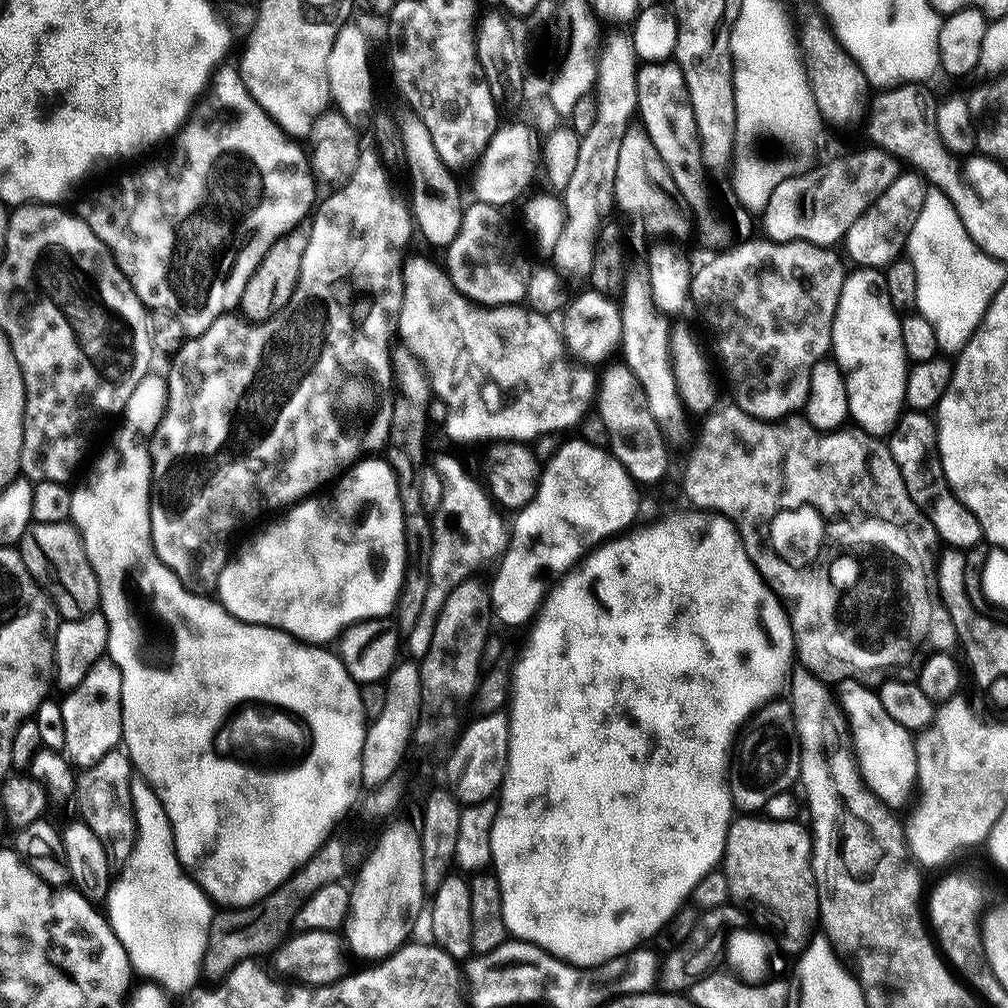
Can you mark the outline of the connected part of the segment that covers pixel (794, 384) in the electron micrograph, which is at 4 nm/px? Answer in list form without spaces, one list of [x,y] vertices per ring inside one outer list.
[[[744,238],[744,240],[739,244],[739,242],[733,243],[731,247],[727,250],[720,250],[715,253],[716,256],[713,260],[708,260],[705,262],[701,268],[697,267],[692,274],[692,291],[690,293],[690,304],[694,309],[696,307],[696,312],[700,315],[700,320],[705,324],[706,327],[712,331],[712,348],[716,351],[716,356],[720,359],[720,368],[724,371],[724,380],[728,383],[728,388],[732,391],[732,396],[730,396],[731,403],[736,404],[745,412],[750,414],[755,418],[755,420],[771,420],[773,422],[780,422],[785,419],[789,414],[796,414],[803,409],[804,403],[808,401],[808,395],[810,394],[810,374],[812,373],[812,367],[814,367],[819,360],[825,359],[829,355],[832,346],[832,323],[834,322],[834,314],[838,310],[838,298],[842,294],[842,282],[846,275],[846,267],[844,268],[845,261],[842,259],[841,253],[839,251],[833,250],[831,247],[823,246],[821,244],[811,244],[810,242],[802,242],[801,240],[791,240],[790,242],[778,242],[777,240],[769,240],[767,238],[759,238],[760,240],[748,240],[752,238]]]

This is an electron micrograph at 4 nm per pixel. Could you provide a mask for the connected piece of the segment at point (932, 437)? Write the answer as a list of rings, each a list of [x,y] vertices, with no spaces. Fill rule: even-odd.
[[[905,411],[887,437],[886,443],[902,474],[902,482],[906,482],[906,494],[910,494],[910,498],[914,498],[922,514],[926,514],[926,518],[934,526],[937,537],[947,547],[961,550],[973,548],[981,543],[984,531],[978,518],[974,518],[968,507],[953,494],[942,470],[935,419],[928,412]]]

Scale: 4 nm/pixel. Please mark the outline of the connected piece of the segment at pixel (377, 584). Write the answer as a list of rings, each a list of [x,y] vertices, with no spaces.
[[[360,458],[357,459],[331,487],[332,486],[332,493],[330,493],[329,496],[312,494],[291,505],[291,507],[281,515],[285,515],[281,520],[276,520],[273,524],[266,525],[237,556],[235,553],[235,555],[229,559],[228,563],[225,564],[222,574],[216,583],[214,592],[220,601],[220,605],[224,607],[230,615],[234,618],[238,618],[242,622],[261,624],[267,628],[277,628],[283,632],[290,633],[295,640],[303,640],[306,644],[314,644],[317,646],[331,645],[331,640],[333,643],[344,629],[349,628],[351,624],[357,624],[359,620],[378,620],[393,615],[396,602],[400,599],[400,589],[404,587],[404,569],[408,563],[408,559],[406,558],[406,542],[404,541],[402,502],[398,494],[398,482],[394,478],[392,467],[389,466],[387,459],[384,458]]]

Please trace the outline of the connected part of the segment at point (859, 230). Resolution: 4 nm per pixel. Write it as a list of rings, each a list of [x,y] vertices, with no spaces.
[[[904,170],[898,178],[894,178],[894,182],[890,182],[890,186],[881,196],[862,214],[862,218],[858,218],[858,222],[854,222],[854,226],[850,226],[850,230],[844,236],[842,241],[842,252],[845,257],[853,265],[862,268],[878,268],[885,269],[893,260],[897,259],[905,251],[908,243],[908,235],[914,226],[914,222],[918,218],[918,214],[922,210],[922,202],[926,202],[926,194],[929,185],[923,176],[915,170]]]

